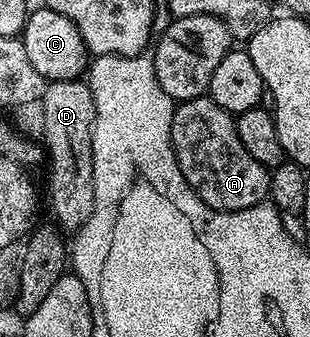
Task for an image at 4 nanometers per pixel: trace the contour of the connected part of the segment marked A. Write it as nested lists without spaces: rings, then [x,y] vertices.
[[[209,97],[179,102],[172,117],[172,145],[180,173],[188,185],[217,211],[239,211],[263,202],[270,194],[270,171],[244,149],[236,133],[235,116]]]

